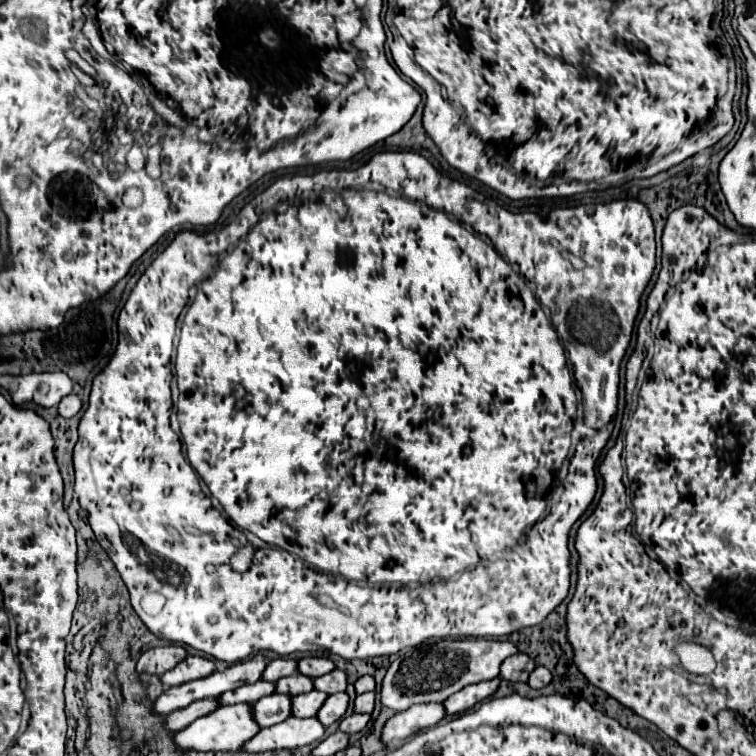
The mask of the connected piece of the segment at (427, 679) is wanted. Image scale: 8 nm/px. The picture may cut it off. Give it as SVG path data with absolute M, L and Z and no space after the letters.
M442 639L404 649L388 667L382 681L382 705L392 711L406 711L416 703L442 703L466 685L498 677L500 665L518 649L498 639Z

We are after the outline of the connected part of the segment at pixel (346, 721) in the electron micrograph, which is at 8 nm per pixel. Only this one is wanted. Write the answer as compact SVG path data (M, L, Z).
M350 715L350 717L344 717L344 719L340 721L340 727L338 727L338 729L340 729L342 733L352 735L352 733L362 731L368 721L370 721L370 715Z

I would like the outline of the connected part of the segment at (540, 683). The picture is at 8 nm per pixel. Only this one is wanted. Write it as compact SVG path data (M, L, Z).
M538 665L538 667L530 673L528 685L530 685L532 689L542 689L542 687L546 687L550 681L552 681L552 673L550 673L546 667Z

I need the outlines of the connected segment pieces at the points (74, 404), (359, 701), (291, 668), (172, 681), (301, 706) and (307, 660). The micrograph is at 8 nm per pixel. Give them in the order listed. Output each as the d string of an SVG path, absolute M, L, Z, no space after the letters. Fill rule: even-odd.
M70 393L70 395L66 395L66 397L58 403L58 413L60 413L62 417L74 417L74 415L80 411L80 407L82 407L80 397L78 397L76 393Z
M374 693L358 695L354 701L354 713L372 713L374 709Z
M278 657L278 659L274 659L274 661L270 661L266 665L266 669L262 673L262 679L270 681L270 683L276 683L278 679L294 675L294 673L296 673L296 659L288 659L288 657L282 659L282 657Z
M188 655L174 669L166 671L160 677L160 681L166 687L174 687L174 685L182 685L182 683L188 683L188 681L194 681L194 679L202 679L202 677L210 675L214 669L216 669L214 661L200 657L200 655Z
M310 691L304 695L296 695L292 697L292 715L306 719L306 717L316 717L318 709L322 707L322 703L326 701L328 695L322 695L318 691Z
M304 657L298 661L298 673L308 675L310 679L320 677L332 669L334 669L334 663L326 657Z

